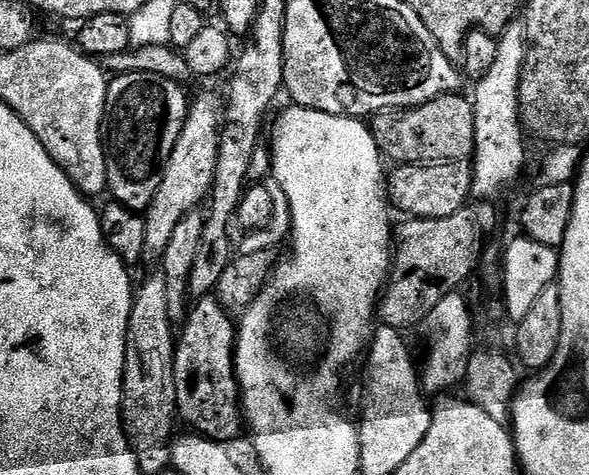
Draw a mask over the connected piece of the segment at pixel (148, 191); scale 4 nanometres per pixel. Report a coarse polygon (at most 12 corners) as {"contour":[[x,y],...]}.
{"contour":[[177,81],[108,85],[108,192],[143,213],[188,117]]}

